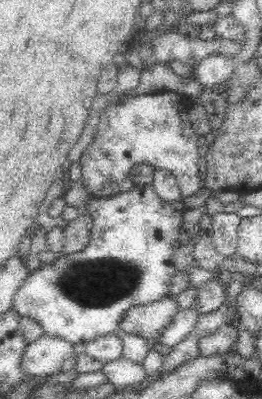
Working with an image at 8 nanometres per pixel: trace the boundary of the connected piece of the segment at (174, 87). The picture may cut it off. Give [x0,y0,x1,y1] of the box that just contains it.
[128,63,201,101]

